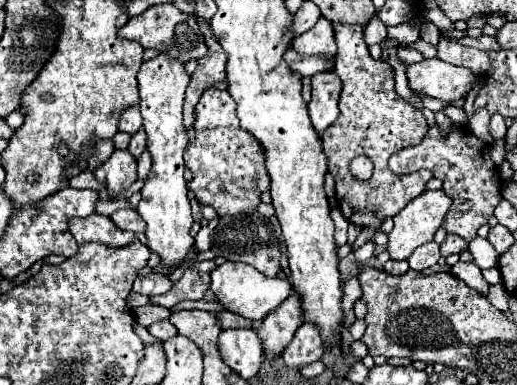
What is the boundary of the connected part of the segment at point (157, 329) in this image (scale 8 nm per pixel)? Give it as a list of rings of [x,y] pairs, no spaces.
[[[168,320],[154,322],[152,326],[148,326],[148,332],[150,332],[152,336],[156,336],[158,340],[162,340],[162,342],[166,342],[168,338],[172,338],[172,336],[176,336],[176,334],[178,334],[178,330],[176,330]]]

